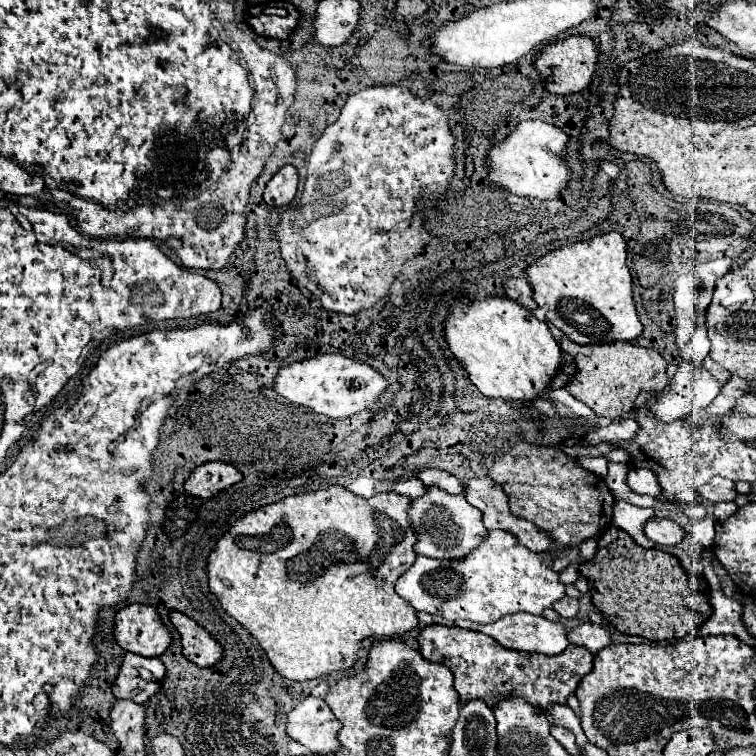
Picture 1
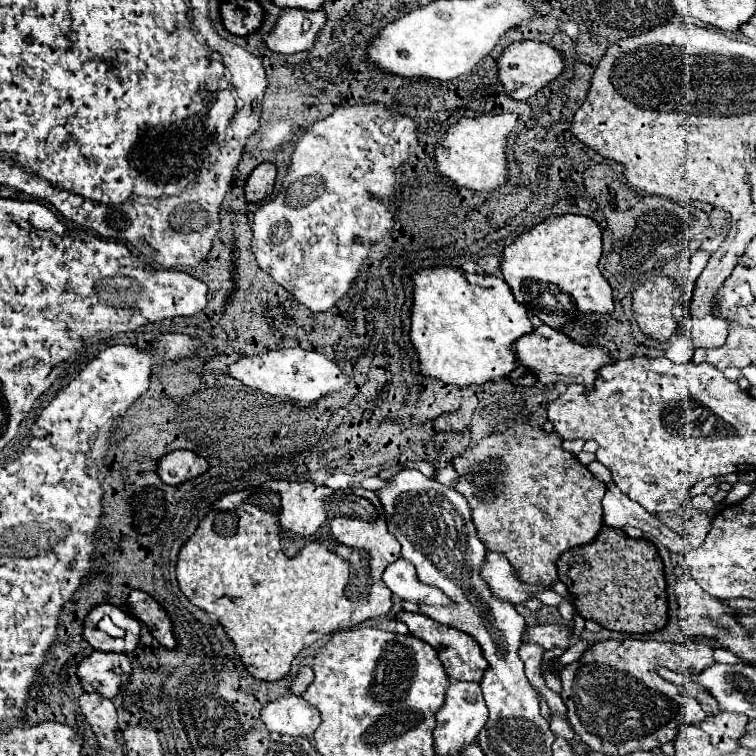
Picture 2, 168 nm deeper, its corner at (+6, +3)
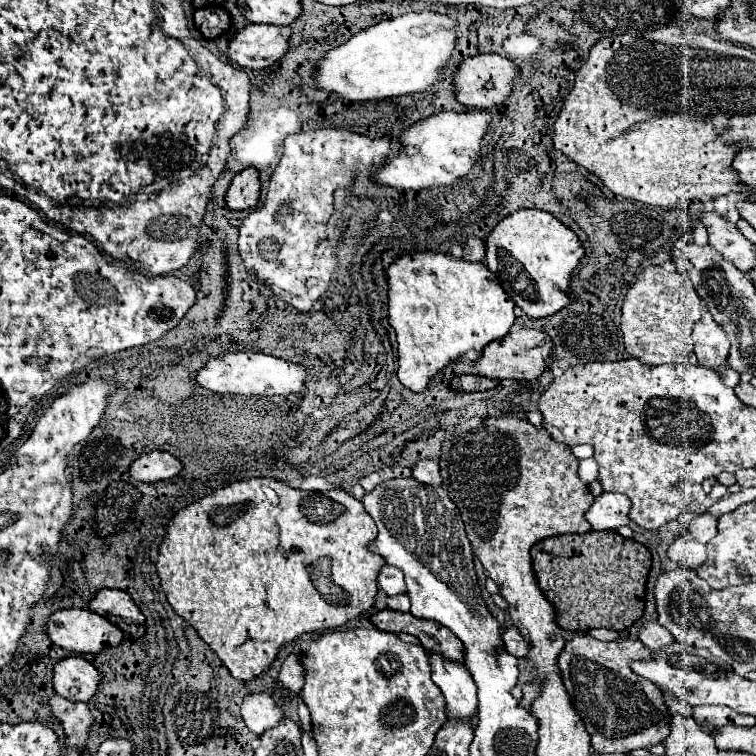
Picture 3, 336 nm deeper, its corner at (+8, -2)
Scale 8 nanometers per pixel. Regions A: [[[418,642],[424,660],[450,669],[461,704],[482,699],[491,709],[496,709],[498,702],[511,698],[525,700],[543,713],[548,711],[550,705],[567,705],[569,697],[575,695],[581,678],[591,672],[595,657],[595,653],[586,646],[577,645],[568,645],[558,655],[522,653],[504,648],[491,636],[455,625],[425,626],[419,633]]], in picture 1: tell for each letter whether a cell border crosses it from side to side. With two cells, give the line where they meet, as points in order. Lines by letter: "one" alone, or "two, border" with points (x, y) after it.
A: one

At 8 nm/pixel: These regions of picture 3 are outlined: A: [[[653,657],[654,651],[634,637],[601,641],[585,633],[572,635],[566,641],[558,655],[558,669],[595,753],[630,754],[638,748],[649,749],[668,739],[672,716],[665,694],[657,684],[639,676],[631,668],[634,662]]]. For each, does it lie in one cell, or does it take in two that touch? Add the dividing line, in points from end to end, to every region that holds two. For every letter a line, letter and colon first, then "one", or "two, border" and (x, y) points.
A: one

